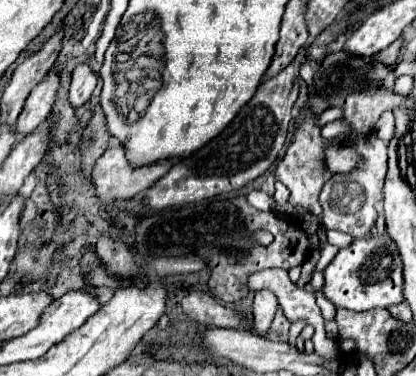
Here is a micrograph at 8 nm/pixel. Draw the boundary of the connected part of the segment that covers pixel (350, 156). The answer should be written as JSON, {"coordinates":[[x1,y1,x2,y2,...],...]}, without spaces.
{"coordinates":[[332,144,326,150,326,164,332,172,354,172,354,168,358,166,360,154,356,152,356,148,344,146,344,144]]}

